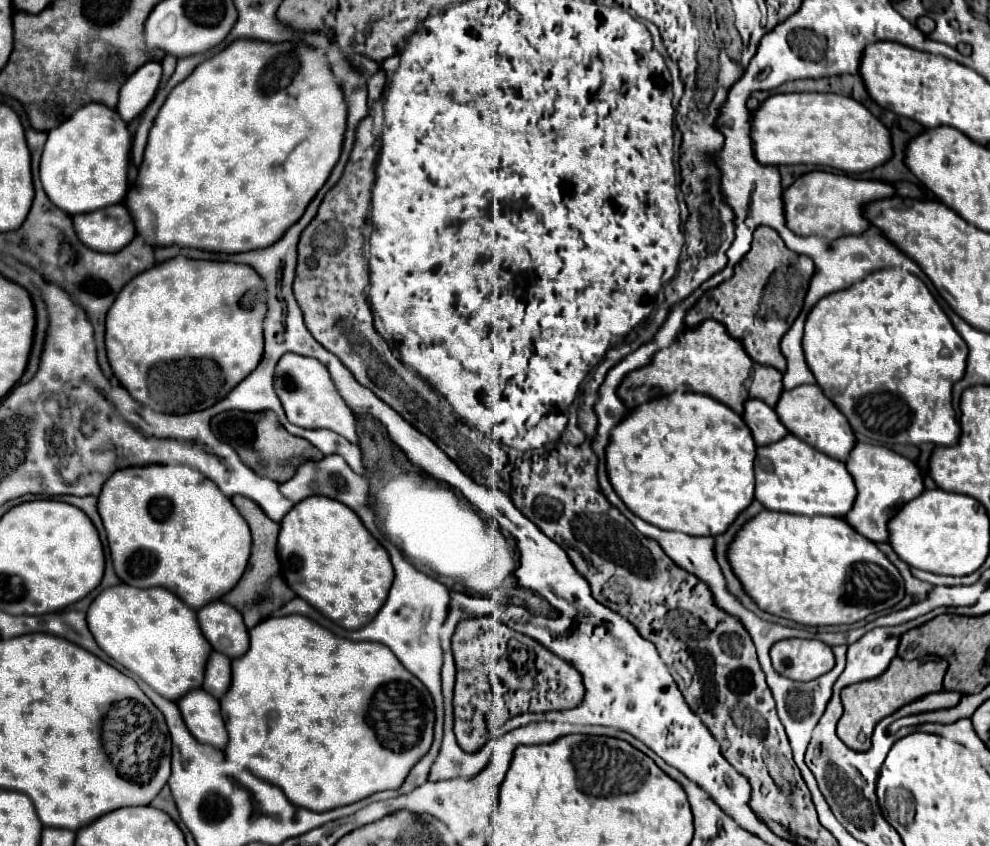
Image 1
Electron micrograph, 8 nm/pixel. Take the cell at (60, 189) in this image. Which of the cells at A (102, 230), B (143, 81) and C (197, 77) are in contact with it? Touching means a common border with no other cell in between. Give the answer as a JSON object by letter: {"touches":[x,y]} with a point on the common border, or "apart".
{"A":{"touches":[96,210]},"B":{"touches":[120,116]},"C":{"touches":[125,195]}}

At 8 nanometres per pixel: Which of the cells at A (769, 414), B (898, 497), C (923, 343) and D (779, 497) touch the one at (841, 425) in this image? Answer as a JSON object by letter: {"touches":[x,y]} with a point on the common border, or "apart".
{"A":{"touches":[781,420]},"B":{"touches":[851,451]},"C":{"touches":[836,406]},"D":{"touches":[815,447]}}

